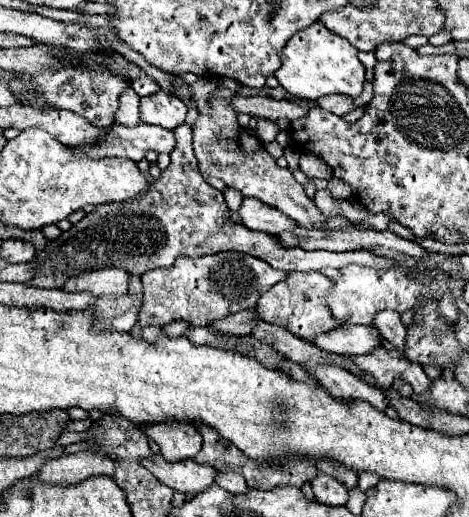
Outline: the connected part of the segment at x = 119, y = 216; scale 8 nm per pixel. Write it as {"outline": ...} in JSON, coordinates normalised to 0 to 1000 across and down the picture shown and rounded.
{"outline":[[[392,238],[384,246],[371,250],[375,257],[375,284],[362,296],[362,319],[358,327],[341,338],[337,350],[324,350],[316,358],[316,369],[307,369],[290,389],[260,389],[260,393],[226,393],[226,397],[209,397],[196,412],[188,412],[171,431],[162,431],[149,447],[136,447],[124,462],[107,466],[98,474],[98,482],[81,493],[72,493],[72,536],[60,544],[64,555],[90,555],[90,559],[132,559],[141,540],[171,532],[179,524],[196,524],[196,520],[222,520],[222,516],[256,516],[264,524],[273,524],[277,532],[303,532],[320,520],[333,516],[367,516],[375,497],[431,497],[443,489],[469,489],[469,485],[512,485],[512,489],[529,489],[542,493],[559,505],[567,505],[571,513],[580,513],[584,520],[606,520],[610,528],[618,524],[682,524],[687,516],[716,516],[729,520],[746,509],[755,513],[772,513],[772,516],[797,516],[797,520],[832,520],[832,516],[853,516],[857,524],[874,528],[887,544],[896,547],[921,547],[921,540],[938,528],[934,520],[913,520],[904,513],[887,513],[887,516],[866,516],[857,509],[844,509],[840,501],[823,501],[823,497],[806,497],[793,493],[780,482],[768,485],[738,485],[738,489],[704,489],[704,485],[648,485],[640,478],[610,478],[593,458],[580,458],[576,451],[563,447],[533,447],[520,435],[495,431],[490,416],[486,416],[486,400],[478,389],[478,377],[448,362],[443,354],[435,354],[426,331],[422,331],[422,315],[409,292],[409,250]]]}

